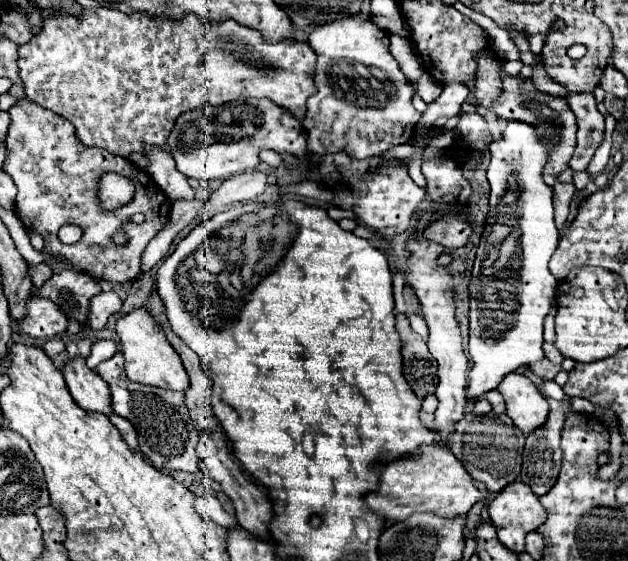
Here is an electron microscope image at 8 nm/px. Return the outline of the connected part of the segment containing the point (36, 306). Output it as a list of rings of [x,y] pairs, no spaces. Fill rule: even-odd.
[[[33,295],[27,301],[27,317],[17,325],[21,333],[31,337],[57,337],[67,331],[69,321],[51,299]]]

